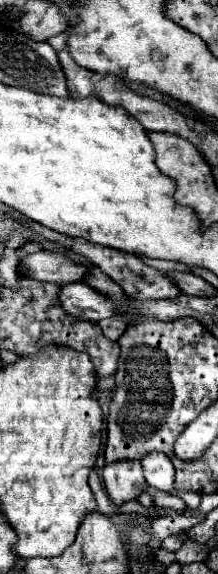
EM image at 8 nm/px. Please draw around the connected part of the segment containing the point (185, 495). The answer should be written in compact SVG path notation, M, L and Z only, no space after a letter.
M174 490L171 494L182 498L187 507L191 509L197 509L201 501L199 492Z

